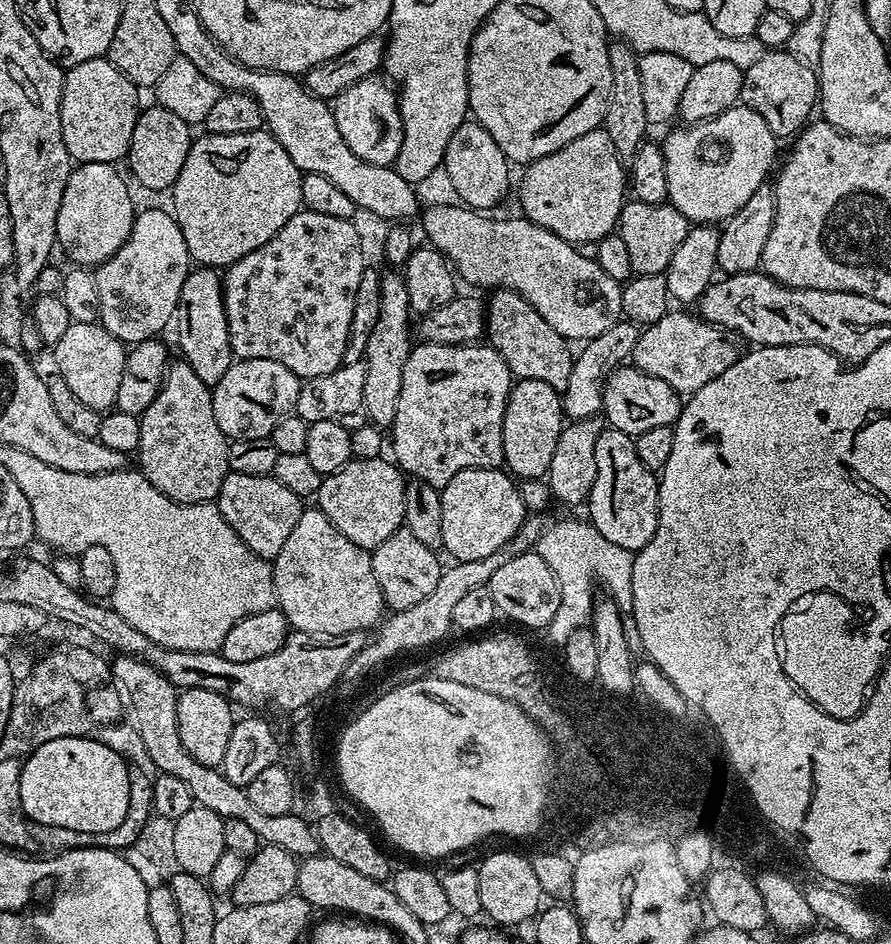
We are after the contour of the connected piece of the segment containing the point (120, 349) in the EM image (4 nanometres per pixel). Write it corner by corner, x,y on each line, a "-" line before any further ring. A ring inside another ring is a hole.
72,322
66,334
56,343
54,353
56,353
55,371
84,405
101,414
115,409
126,355
126,345
121,340
114,338
114,334
110,334
98,322
92,324

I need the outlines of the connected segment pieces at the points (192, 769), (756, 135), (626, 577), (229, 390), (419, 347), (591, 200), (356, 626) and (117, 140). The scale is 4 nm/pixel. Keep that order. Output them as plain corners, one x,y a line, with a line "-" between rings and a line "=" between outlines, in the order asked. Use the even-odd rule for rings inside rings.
117,655
111,661
112,674
115,683
128,691
127,703
130,705
130,712
136,715
134,728
140,732
143,745
146,746
146,753
154,762
157,773
174,774
176,778
182,778
186,782
186,788
190,790
193,801
199,807
206,810
214,810
224,820
241,820
258,834
261,844
279,846
286,850
286,854
297,858
314,856
321,851
320,839
316,836
315,827
307,824
302,817
296,816
295,811
286,814
262,814
251,804
247,791
242,788
233,788
230,778
224,776
220,768
202,766
190,758
190,754
182,746
178,738
178,702
176,701
178,690
154,666
142,662
136,656
-
117,659
117,660
115,660
-
132,703
132,708
131,704
=
737,106
698,124
688,124
676,128
665,140
662,140
664,157
666,158
666,190
668,203
673,204
693,225
719,225
726,222
746,202
754,190
765,187
768,171
776,160
776,144
778,137
766,126
766,118
754,110
=
587,519
549,523
538,538
534,551
540,555
542,562
546,562
546,566
550,566
550,570
554,570
554,578
558,582
560,605
546,629
546,635
556,646
563,646
566,638
574,634
574,630
585,627
591,621
594,603
592,580
606,575
607,572
607,595
619,603
621,612
631,613
634,553
606,542
606,538
602,538
602,534
598,534
596,527
=
270,358
236,360
217,384
211,385
214,418
218,418
222,434
229,441
269,439
274,426
278,426
282,418
295,413
301,383
300,377
286,370
282,362
274,362
=
484,342
474,344
417,343
406,370
402,370
402,390
398,393
398,410
390,429
390,452
394,463
405,477
421,480
444,489
462,470
471,468
500,468
504,462
502,450
502,418
514,377
495,348
=
603,127
590,130
590,134
582,134
582,138
574,138
574,142
570,142
566,146
562,146
562,150
554,150
554,154
546,154
546,158
538,158
532,161
523,169
524,177
520,180
520,208
523,215
530,222
534,222
538,226
542,226
546,230
550,230
554,234
558,234
558,238
562,238
568,244
582,245
595,244
601,240
603,236
613,235
617,231
620,222
620,211
623,210
626,203
626,165
621,160
618,150
614,150
614,142
610,142
610,134
606,134
=
305,507
294,530
290,530
290,538
286,538
286,543
282,545
282,550
278,550
271,565
276,604
295,631
345,636
351,632
375,629
385,615
386,605
378,586
378,578
374,578
371,555
365,549
354,546
354,542
339,532
330,518
320,512
319,507
=
105,57
71,65
64,74
60,117
62,142
66,142
66,150
73,161
113,165
118,160
123,161
128,154
136,120
142,111
139,95
141,93
136,85
129,82

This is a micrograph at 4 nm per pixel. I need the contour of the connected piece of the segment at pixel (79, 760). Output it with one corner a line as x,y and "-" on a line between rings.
59,736
28,753
20,770
20,807
32,824
66,826
86,834
110,832
122,825
130,803
130,764
119,752
87,736

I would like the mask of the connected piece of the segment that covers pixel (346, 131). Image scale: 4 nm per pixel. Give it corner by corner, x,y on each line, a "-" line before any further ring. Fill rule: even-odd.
383,75
367,76
354,86
342,90
331,105
334,114
334,122
338,122
338,130
345,140
346,146
371,164
385,166
395,165
398,158
398,150
402,146
404,137
404,123
400,117
400,102
398,92
383,80

